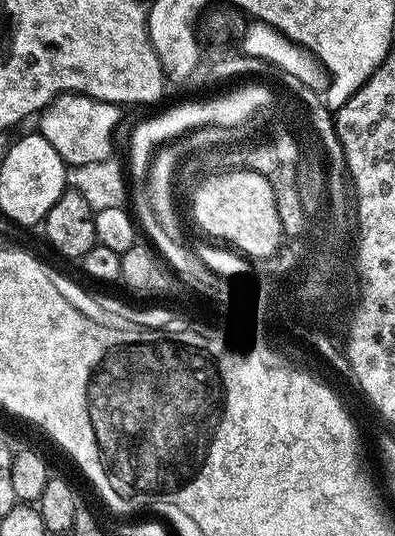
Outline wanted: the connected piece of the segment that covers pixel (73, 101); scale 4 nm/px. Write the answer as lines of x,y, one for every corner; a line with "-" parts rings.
60,94
41,111
37,129
44,140
48,140
48,144
60,152
67,167
108,161
115,153
114,133
118,130
122,110
119,103
90,98
86,94

